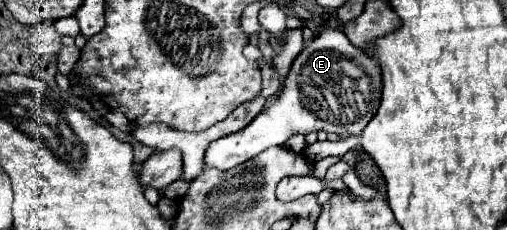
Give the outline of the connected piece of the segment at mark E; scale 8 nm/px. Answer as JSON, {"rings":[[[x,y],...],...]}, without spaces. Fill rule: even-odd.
{"rings":[[[325,28],[321,30],[293,60],[291,70],[285,80],[285,88],[281,92],[281,98],[277,98],[267,110],[263,110],[249,126],[245,126],[241,132],[229,134],[225,138],[219,138],[211,142],[207,154],[205,154],[205,164],[211,168],[219,170],[229,170],[233,166],[239,166],[259,152],[267,150],[269,146],[283,146],[291,136],[295,134],[309,134],[309,132],[335,132],[341,138],[361,134],[373,114],[377,114],[377,106],[381,102],[381,66],[375,62],[369,54],[363,50],[355,48],[349,38],[341,30]]]}

